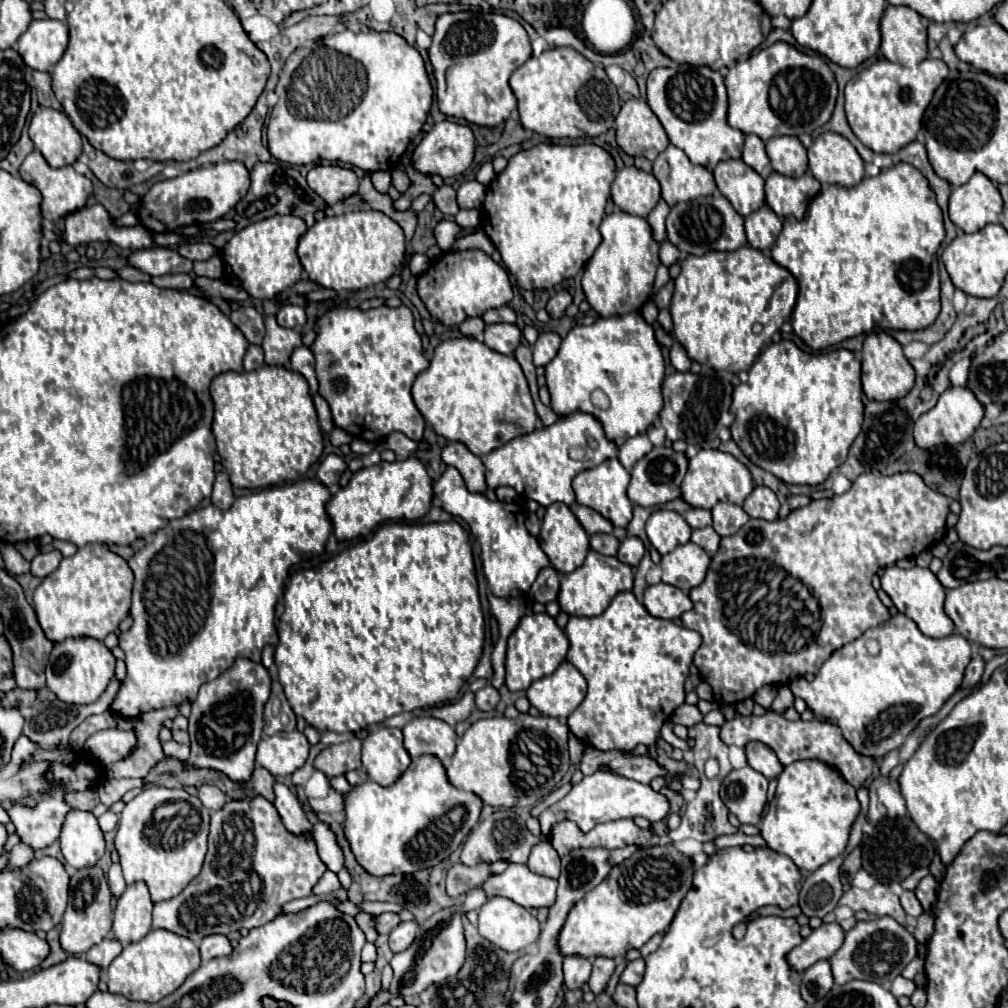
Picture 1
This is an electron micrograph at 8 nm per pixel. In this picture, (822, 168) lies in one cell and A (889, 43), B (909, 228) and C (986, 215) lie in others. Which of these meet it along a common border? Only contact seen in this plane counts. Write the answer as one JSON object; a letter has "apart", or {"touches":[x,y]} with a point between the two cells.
{"A":"apart","B":{"touches":[843,186]},"C":"apart"}

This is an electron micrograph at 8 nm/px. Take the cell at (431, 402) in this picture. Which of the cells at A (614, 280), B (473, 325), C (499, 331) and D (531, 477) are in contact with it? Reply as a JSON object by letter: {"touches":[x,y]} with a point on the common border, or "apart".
{"A":"apart","B":{"touches":[472,337]},"C":{"touches":[495,350]},"D":{"touches":[508,441]}}

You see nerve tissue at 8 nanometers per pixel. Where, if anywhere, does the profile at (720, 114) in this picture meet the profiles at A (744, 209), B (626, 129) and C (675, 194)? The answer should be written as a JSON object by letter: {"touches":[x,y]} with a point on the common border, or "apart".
{"A":{"touches":[726,160]},"B":{"touches":[658,120]},"C":{"touches":[689,158]}}

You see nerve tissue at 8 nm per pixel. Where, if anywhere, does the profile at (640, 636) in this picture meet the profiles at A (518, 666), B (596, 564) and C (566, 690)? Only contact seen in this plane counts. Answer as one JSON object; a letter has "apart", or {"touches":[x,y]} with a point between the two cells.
{"A":{"touches":[568,642]},"B":{"touches":[604,609]},"C":{"touches":[586,684]}}

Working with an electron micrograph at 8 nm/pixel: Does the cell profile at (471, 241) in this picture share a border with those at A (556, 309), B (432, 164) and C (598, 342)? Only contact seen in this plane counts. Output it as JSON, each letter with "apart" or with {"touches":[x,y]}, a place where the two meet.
{"A":"apart","B":"apart","C":"apart"}

